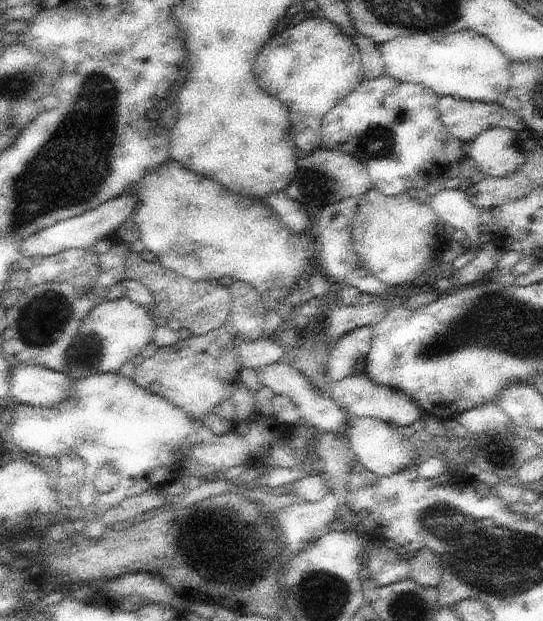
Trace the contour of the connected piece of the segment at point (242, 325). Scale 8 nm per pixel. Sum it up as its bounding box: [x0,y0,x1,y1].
[229,280,269,341]

